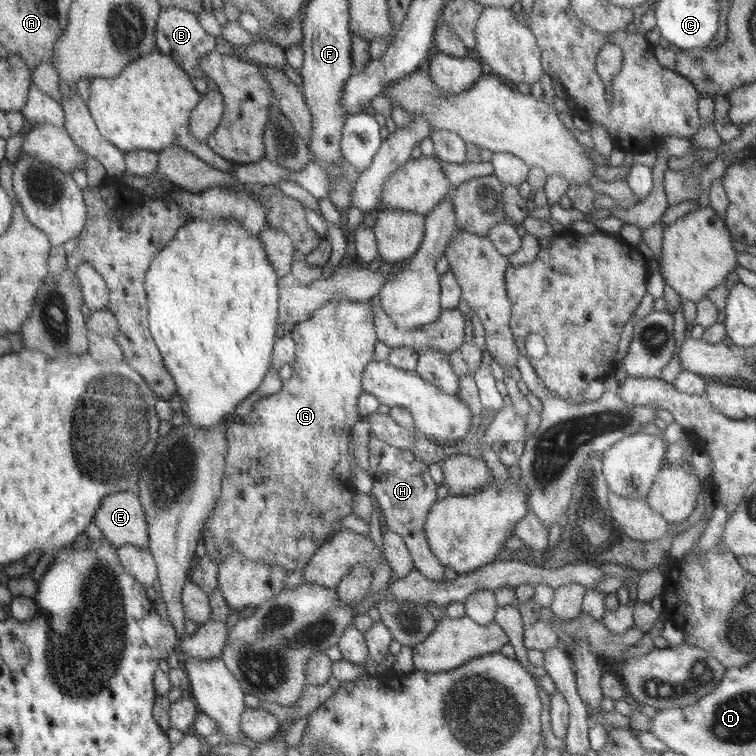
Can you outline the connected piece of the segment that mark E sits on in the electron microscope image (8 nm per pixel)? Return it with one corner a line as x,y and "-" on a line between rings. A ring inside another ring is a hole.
124,490
107,496
96,511
94,521
106,540
116,548
132,545
149,549
148,523
138,490

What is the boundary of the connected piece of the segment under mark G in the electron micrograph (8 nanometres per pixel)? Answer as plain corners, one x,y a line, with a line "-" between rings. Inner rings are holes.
332,299
322,308
313,311
310,320
298,323
292,329
291,336
295,343
295,359
290,364
292,376
284,379
280,392
264,397
253,404
251,412
244,417
229,418
226,422
228,458
227,474
223,479
223,496
219,500
219,506
215,507
215,514
207,520
204,531
204,542
206,542
206,554
208,554
217,564
227,560
232,554
246,556
249,560
261,562
268,566
280,566
286,571
304,569
310,563
310,559
326,541
332,538
334,528
338,526
336,522
348,516
352,512
352,499
354,499
354,486
350,482
350,428
359,422
361,415
359,412
359,396
365,390
363,388
363,372
367,364
375,359
374,349
379,342
374,329
374,313
370,301
353,301
348,299

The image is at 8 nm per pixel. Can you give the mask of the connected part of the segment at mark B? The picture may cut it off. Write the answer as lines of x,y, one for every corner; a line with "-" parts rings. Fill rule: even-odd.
164,8
158,20
158,30
155,32
155,43
158,51
165,56
174,58
175,62
192,77
193,80
207,80
207,75
200,66
200,60
216,51
216,37
210,36
198,18
198,13
188,12
180,8

